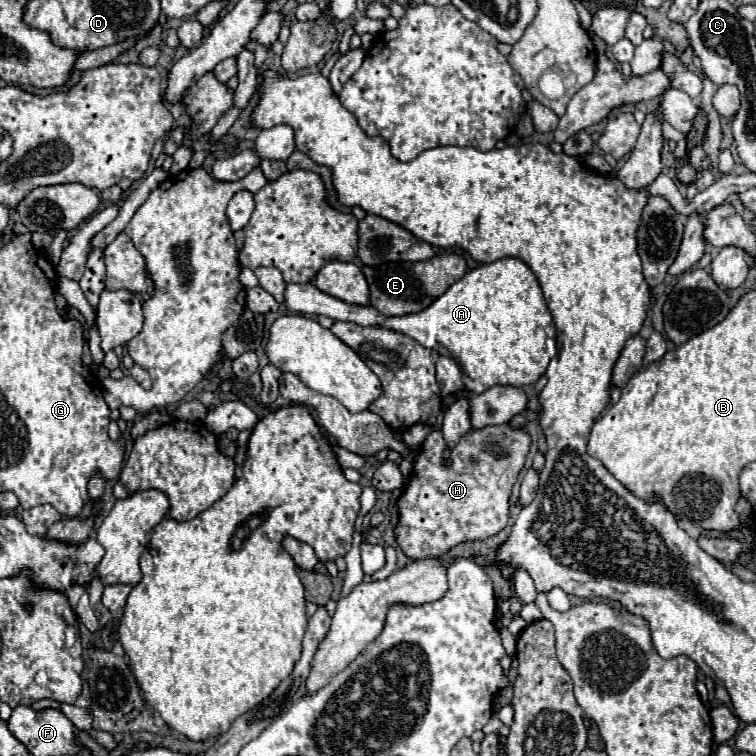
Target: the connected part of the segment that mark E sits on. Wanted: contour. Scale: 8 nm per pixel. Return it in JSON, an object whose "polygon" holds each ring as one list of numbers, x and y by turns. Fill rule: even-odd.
{"polygon":[[443,251,427,261,383,263,379,267,363,265,361,269,371,291,369,303,375,309,383,315,407,315,407,313,417,313,429,307,437,297,441,297,455,281,459,281,467,273,467,263,461,255]]}

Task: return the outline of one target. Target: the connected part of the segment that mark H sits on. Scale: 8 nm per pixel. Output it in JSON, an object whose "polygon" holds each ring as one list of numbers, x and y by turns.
{"polygon":[[487,425,483,429,471,429,461,437,461,441,451,449,451,467,443,465,443,451,447,443,443,439,441,429,435,429,427,435,423,445,419,447,413,471,409,475,409,483,403,495,397,501,399,521,395,527,395,539,399,549,411,559,423,557,439,557,459,543,467,541,483,541,501,529,505,529,509,521,509,497,511,487,519,477,519,471,525,465,525,457,531,445,531,437,525,429,515,429,511,425]]}

